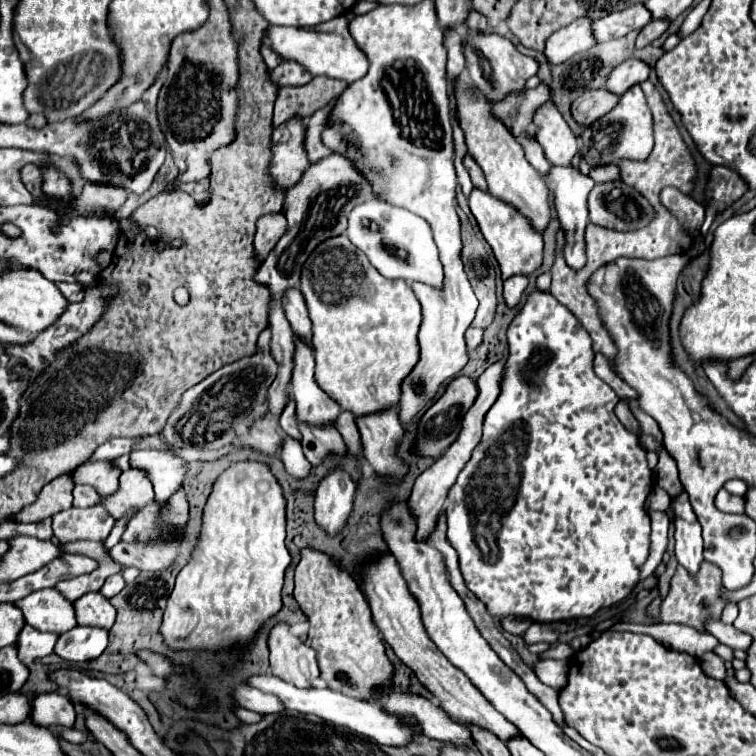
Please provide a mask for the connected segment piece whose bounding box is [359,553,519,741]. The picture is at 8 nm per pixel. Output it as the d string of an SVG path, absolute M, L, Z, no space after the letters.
M385 553L381 555L381 559L365 565L365 571L359 571L359 575L361 585L365 585L363 593L371 605L375 625L379 627L379 631L383 633L385 641L391 645L395 655L405 665L409 665L415 671L417 679L431 691L433 703L443 707L457 721L463 721L467 725L475 723L483 729L493 731L501 741L507 741L515 733L519 733L517 727L513 727L513 723L509 723L495 707L491 707L491 703L485 701L481 691L477 691L477 687L469 681L469 677L461 669L453 667L453 663L449 663L445 655L437 649L437 645L429 639L427 631L423 629L419 605L415 597L409 593L407 583L399 571L399 565L391 553L389 555Z

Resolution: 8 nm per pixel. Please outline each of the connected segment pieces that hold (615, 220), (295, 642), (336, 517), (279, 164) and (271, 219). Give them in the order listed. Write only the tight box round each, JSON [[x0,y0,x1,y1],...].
[[589,181,655,231],[269,623,319,687],[315,469,355,537],[271,119,309,191],[254,212,287,263]]

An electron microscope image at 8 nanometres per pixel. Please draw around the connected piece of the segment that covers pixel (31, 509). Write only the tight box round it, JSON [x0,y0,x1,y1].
[13,475,73,523]

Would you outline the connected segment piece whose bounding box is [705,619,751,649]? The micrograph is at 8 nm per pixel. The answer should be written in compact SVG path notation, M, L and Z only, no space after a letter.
M707 619L705 621L705 631L711 633L713 637L719 639L719 643L731 647L731 649L747 649L751 643L751 637L737 631L733 625L723 623L721 619Z

